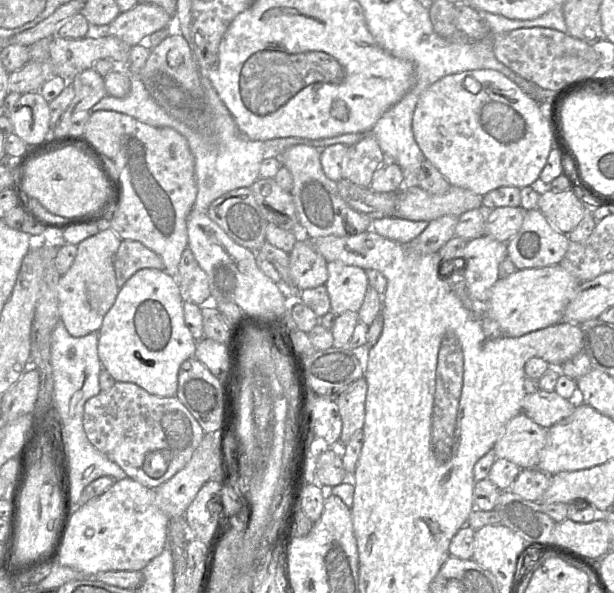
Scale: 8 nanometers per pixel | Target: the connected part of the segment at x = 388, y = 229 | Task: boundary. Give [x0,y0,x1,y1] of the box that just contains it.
[371,216,429,244]

